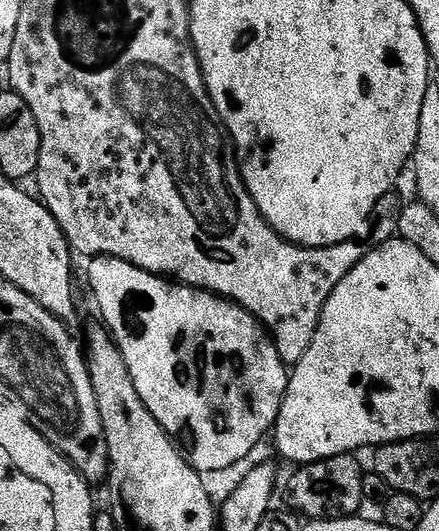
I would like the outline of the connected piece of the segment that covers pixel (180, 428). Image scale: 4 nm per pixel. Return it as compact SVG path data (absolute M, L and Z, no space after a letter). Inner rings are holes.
M94 258L89 265L89 286L97 297L97 306L101 309L100 321L104 323L114 342L123 352L123 360L127 360L127 368L131 372L131 380L135 380L135 392L139 392L139 400L147 404L151 416L159 420L159 424L169 437L176 440L185 457L202 475L210 476L216 470L229 470L236 462L241 462L261 442L261 437L268 435L277 425L277 417L281 411L281 405L285 399L285 393L289 387L290 371L284 360L279 356L273 339L269 337L264 326L257 321L257 317L247 312L228 298L221 298L217 294L209 294L206 290L197 290L193 286L174 284L166 280L160 274L148 274L145 270L135 268L118 258Z

